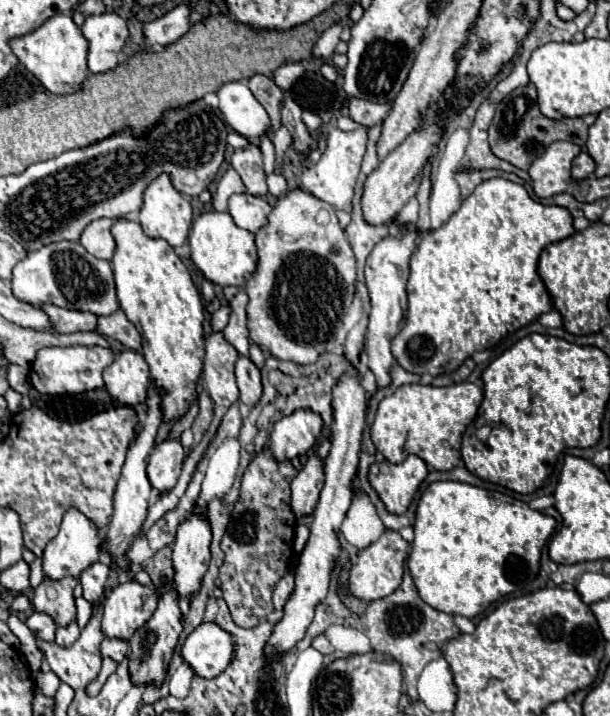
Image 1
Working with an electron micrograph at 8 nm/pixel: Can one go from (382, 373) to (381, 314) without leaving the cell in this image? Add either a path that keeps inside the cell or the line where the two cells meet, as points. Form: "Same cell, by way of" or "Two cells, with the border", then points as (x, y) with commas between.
Same cell, by way of (375, 354)

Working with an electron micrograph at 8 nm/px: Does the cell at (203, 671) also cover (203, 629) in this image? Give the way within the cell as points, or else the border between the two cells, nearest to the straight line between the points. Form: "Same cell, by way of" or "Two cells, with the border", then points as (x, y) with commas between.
Same cell, by way of (201, 667), (210, 649)

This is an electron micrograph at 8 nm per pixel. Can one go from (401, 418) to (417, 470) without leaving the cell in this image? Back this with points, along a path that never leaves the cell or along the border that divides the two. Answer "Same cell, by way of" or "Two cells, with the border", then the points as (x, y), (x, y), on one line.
Two cells, with the border (382, 459), (388, 460), (393, 464), (400, 464), (410, 455), (417, 455), (426, 462), (430, 469)

